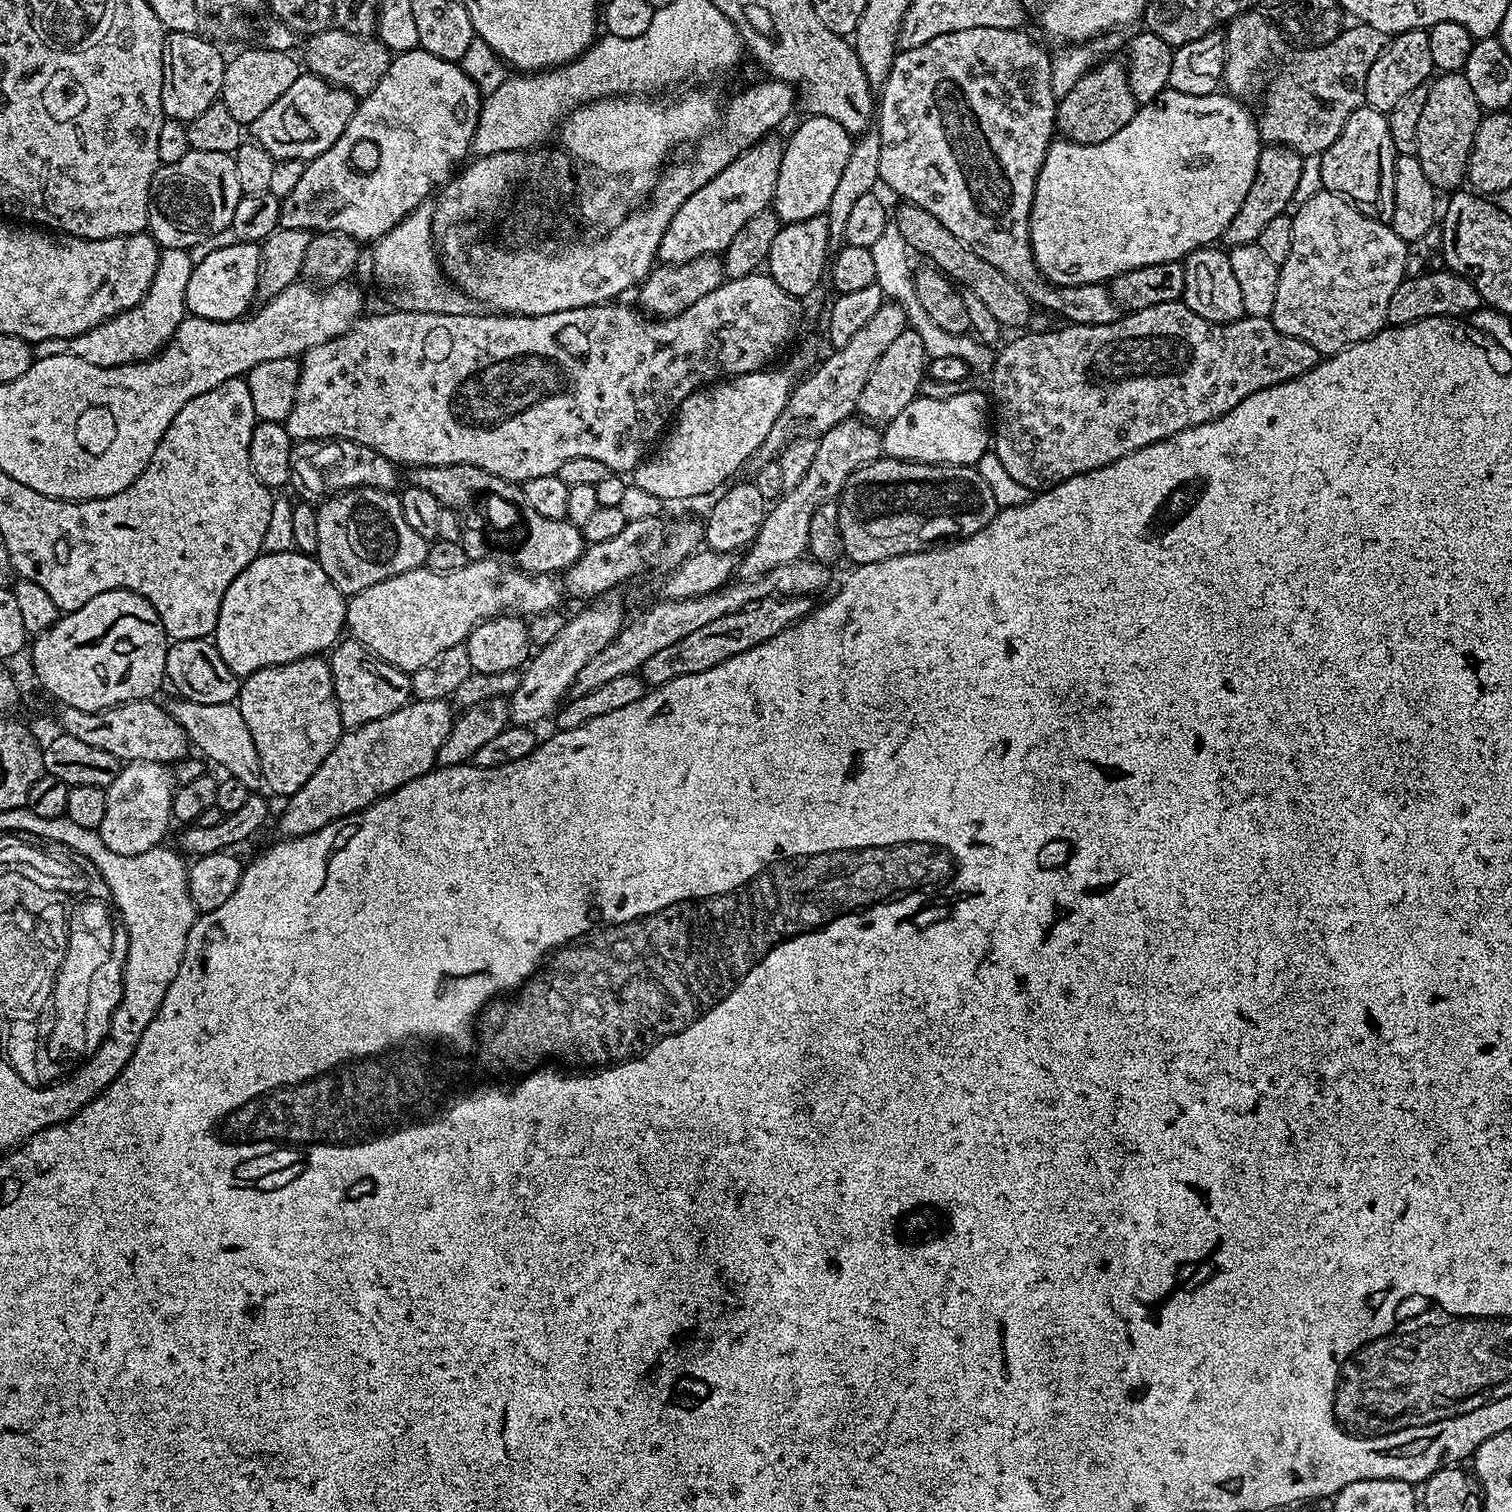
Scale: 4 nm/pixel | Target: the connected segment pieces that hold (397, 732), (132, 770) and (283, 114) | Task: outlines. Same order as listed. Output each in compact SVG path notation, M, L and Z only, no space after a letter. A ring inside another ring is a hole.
M413 699L386 718L345 731L334 750L326 754L326 762L306 778L306 786L287 797L288 805L280 816L280 836L299 838L322 830L322 826L369 808L381 796L431 771L438 746L452 729L454 716L448 708L448 700Z
M134 760L121 767L118 778L106 789L106 814L98 829L102 842L114 854L137 856L157 847L173 823L172 799L174 772L167 764L157 760ZM173 782L173 786L172 786Z
M302 74L262 118L251 124L250 132L264 149L277 160L313 160L321 156L346 130L358 107L357 97L349 88L332 84L321 76Z

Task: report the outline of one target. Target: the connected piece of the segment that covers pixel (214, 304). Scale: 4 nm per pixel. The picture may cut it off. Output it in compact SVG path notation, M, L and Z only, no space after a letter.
M256 242L236 243L214 250L193 267L190 282L186 282L185 309L193 317L200 317L203 320L239 321L253 307L252 299L257 299L261 259L262 248Z

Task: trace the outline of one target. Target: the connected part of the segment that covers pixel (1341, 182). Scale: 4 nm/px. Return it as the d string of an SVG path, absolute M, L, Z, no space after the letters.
M1359 108L1350 114L1336 141L1319 155L1322 185L1327 191L1337 192L1352 201L1370 218L1390 222L1394 218L1394 166L1397 155L1390 138L1387 115L1377 108Z

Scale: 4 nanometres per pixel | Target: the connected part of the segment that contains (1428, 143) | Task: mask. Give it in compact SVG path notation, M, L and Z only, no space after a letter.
M1463 71L1437 75L1428 84L1426 106L1422 106L1422 118L1418 121L1416 155L1420 158L1422 170L1426 170L1426 178L1430 178L1438 190L1456 190L1465 181L1468 156L1481 119L1481 106Z

